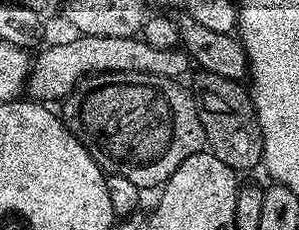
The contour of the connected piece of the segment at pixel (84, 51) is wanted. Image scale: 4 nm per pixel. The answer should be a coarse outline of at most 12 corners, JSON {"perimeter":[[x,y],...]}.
{"perimeter":[[73,36],[32,59],[28,97],[60,103],[90,76],[181,80],[183,49]]}

